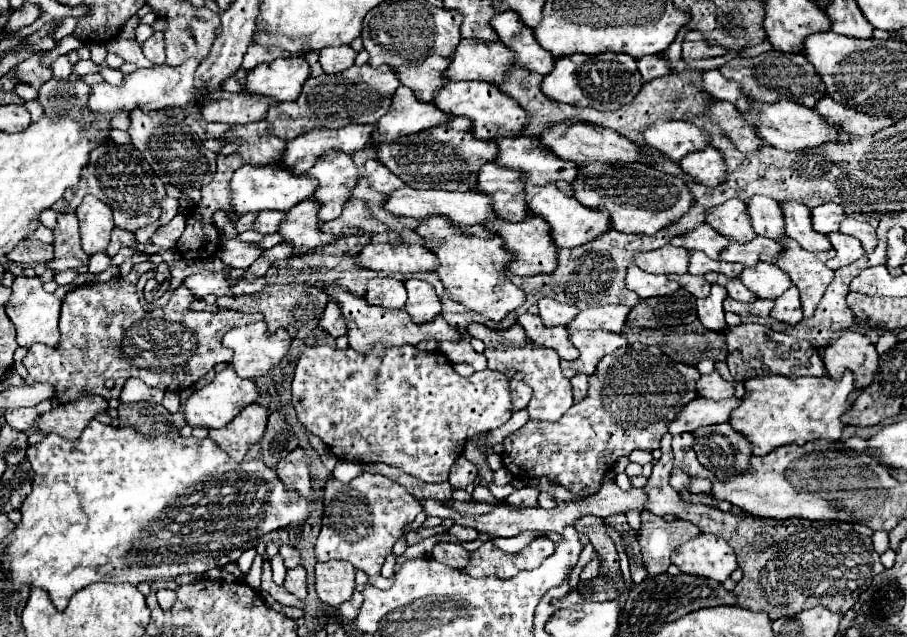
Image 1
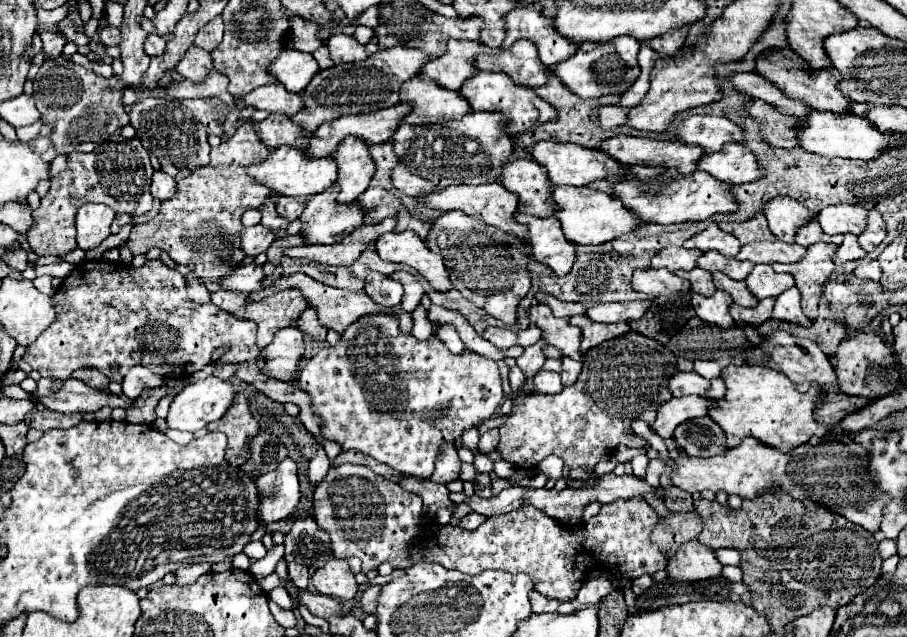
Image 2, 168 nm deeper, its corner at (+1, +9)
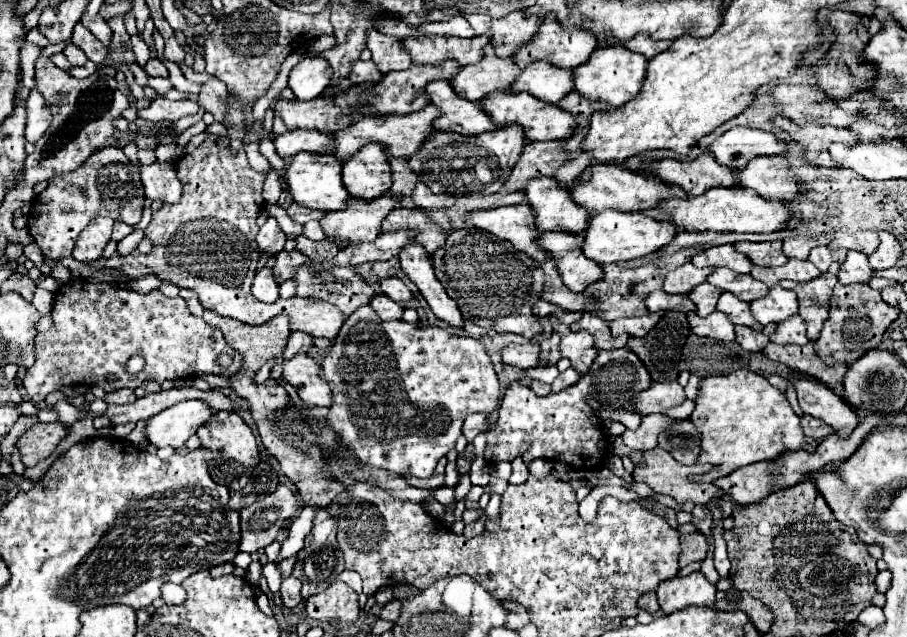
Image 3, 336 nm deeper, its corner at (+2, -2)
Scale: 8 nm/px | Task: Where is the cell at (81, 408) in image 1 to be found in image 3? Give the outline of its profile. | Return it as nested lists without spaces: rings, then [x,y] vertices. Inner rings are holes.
[[[39,422],[33,428],[29,428],[17,440],[17,448],[21,452],[21,462],[25,464],[25,468],[35,466],[39,460],[47,458],[65,436],[67,436],[67,428],[61,422],[53,422],[53,424]]]

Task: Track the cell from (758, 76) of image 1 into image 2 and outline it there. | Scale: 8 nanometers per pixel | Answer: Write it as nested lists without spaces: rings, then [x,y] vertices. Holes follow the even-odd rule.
[[[784,49],[784,53],[778,51],[768,51],[760,57],[756,57],[756,73],[770,83],[774,83],[786,97],[804,101],[808,107],[818,109],[818,111],[834,111],[834,113],[848,113],[850,99],[842,97],[838,91],[836,83],[840,81],[840,73],[834,67],[824,67],[824,69],[810,69],[810,65],[796,55],[792,49]]]

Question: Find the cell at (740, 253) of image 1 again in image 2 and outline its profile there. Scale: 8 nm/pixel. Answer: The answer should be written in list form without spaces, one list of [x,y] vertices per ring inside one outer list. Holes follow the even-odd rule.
[[[758,241],[758,243],[750,243],[750,245],[742,245],[740,253],[736,255],[736,259],[740,261],[752,261],[752,263],[794,263],[800,261],[806,253],[806,247],[796,245],[788,245],[784,241]]]

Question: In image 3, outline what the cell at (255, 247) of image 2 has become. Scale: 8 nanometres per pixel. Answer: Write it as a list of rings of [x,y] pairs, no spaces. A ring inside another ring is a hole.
[[[267,218],[267,222],[261,226],[259,234],[257,234],[257,244],[261,248],[261,254],[271,254],[275,256],[277,252],[283,250],[283,244],[285,244],[287,236],[283,234],[283,230],[279,228],[277,220],[275,218]]]

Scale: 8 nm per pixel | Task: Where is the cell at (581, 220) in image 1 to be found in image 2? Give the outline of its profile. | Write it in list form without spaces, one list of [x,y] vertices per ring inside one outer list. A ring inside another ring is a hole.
[[[554,185],[552,197],[556,203],[554,217],[562,223],[564,237],[572,243],[580,245],[600,245],[604,241],[610,241],[622,233],[628,233],[638,227],[640,219],[634,217],[632,211],[626,211],[624,205],[614,199],[612,195],[588,189],[588,187],[570,187],[570,185]]]

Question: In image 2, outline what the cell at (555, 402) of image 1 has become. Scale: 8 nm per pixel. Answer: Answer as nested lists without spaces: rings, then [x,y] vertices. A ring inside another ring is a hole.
[[[538,371],[538,375],[534,377],[534,391],[538,395],[556,395],[564,389],[562,385],[562,379],[560,379],[560,373],[554,373],[554,371]]]

